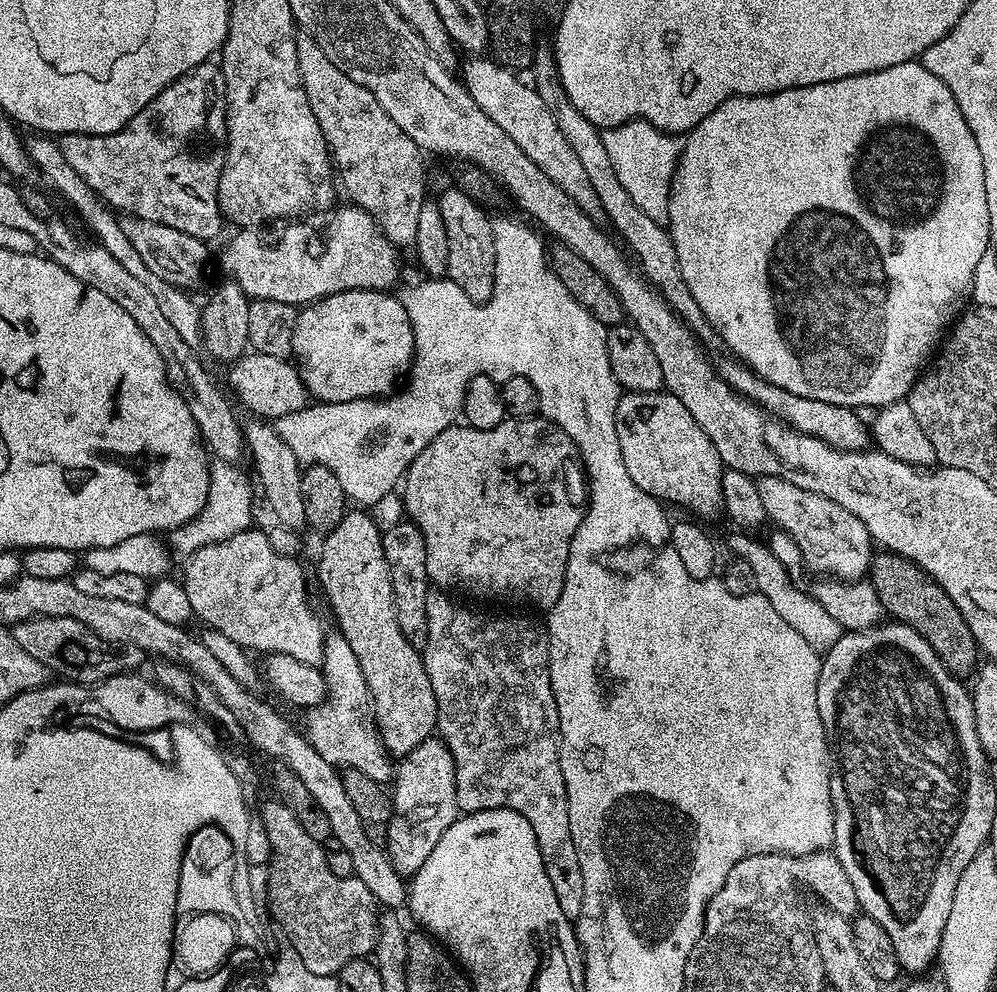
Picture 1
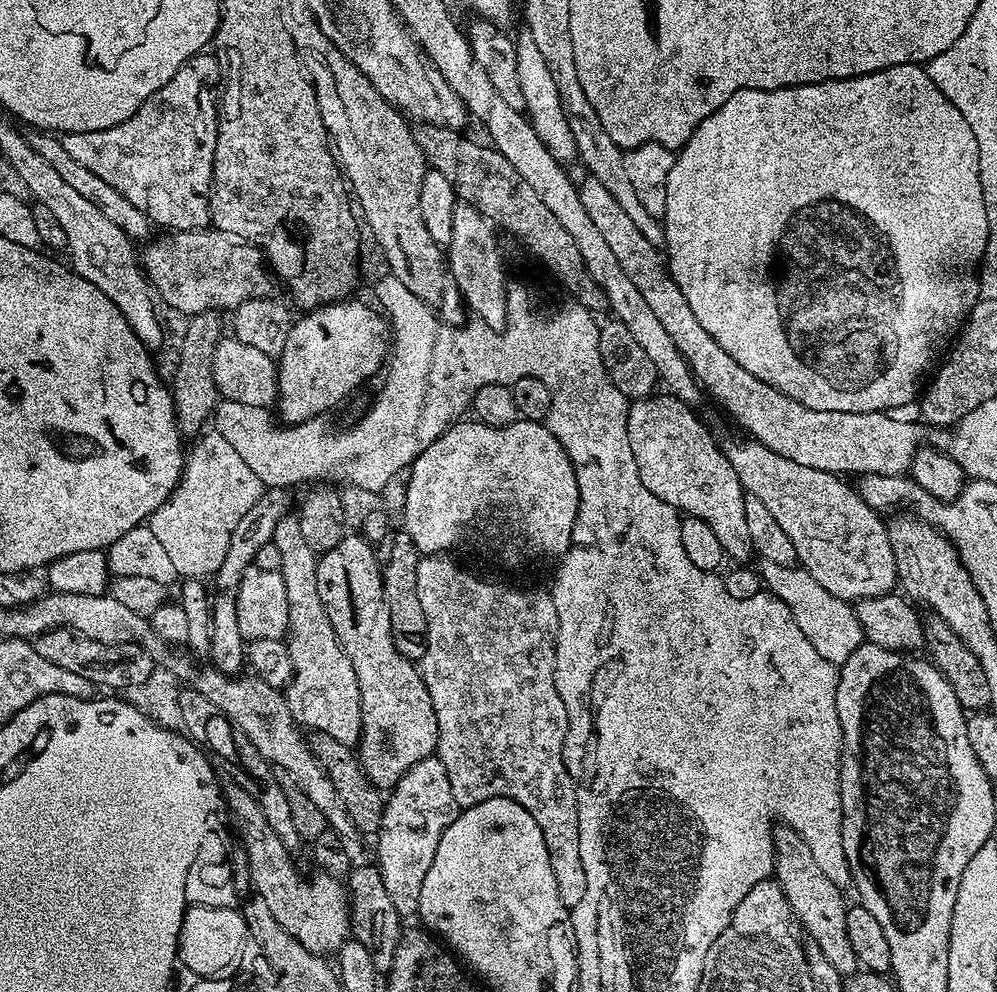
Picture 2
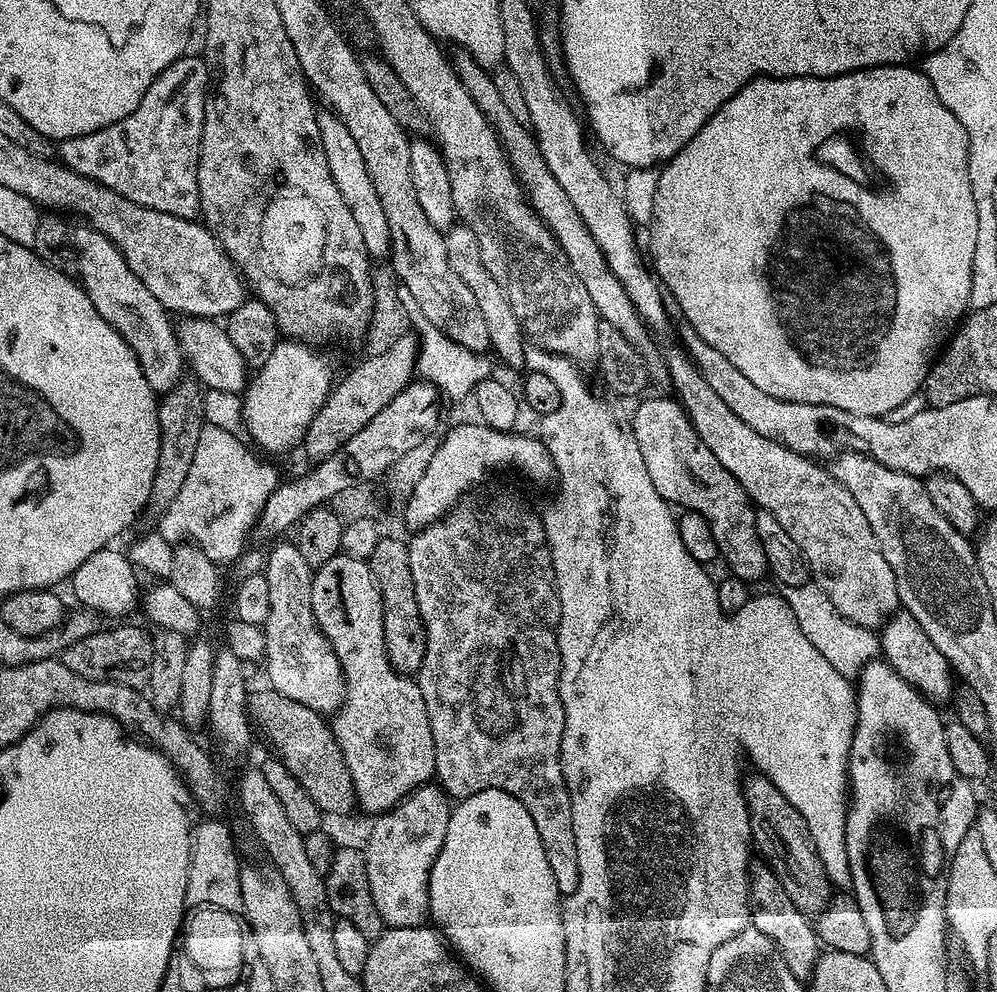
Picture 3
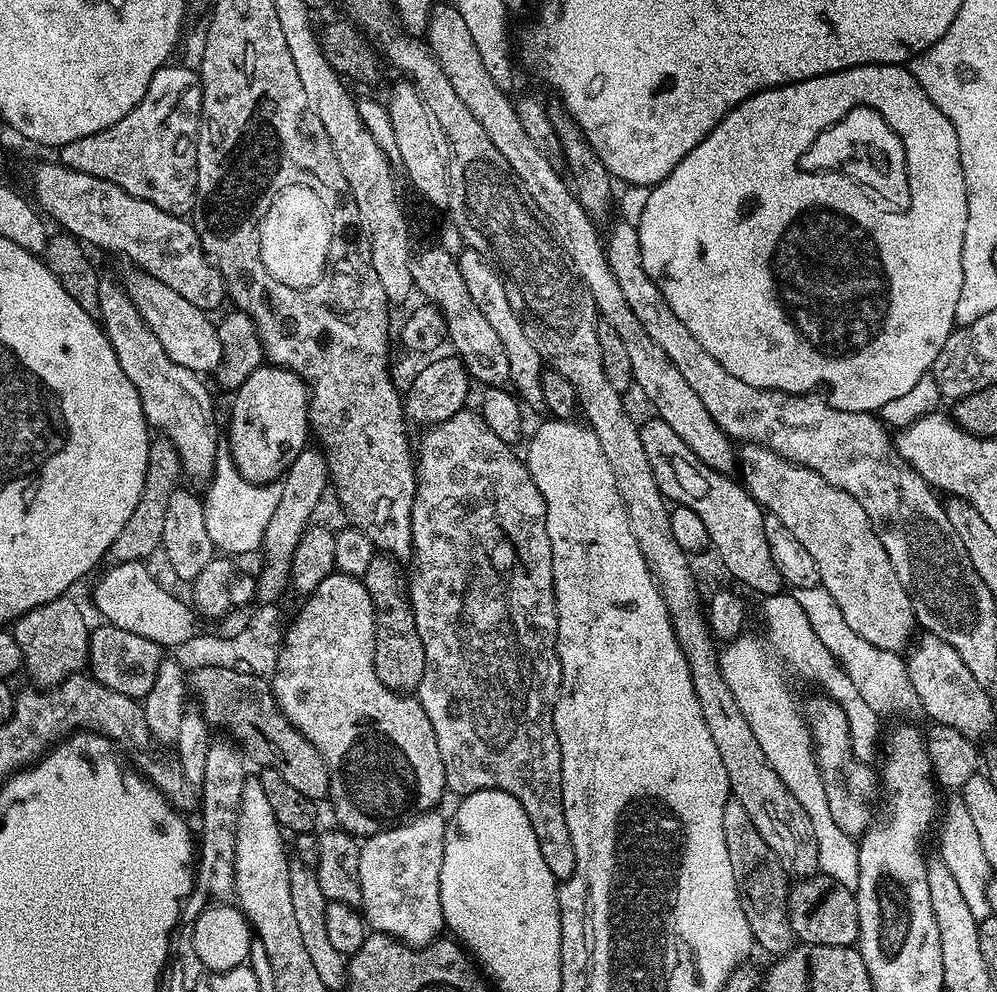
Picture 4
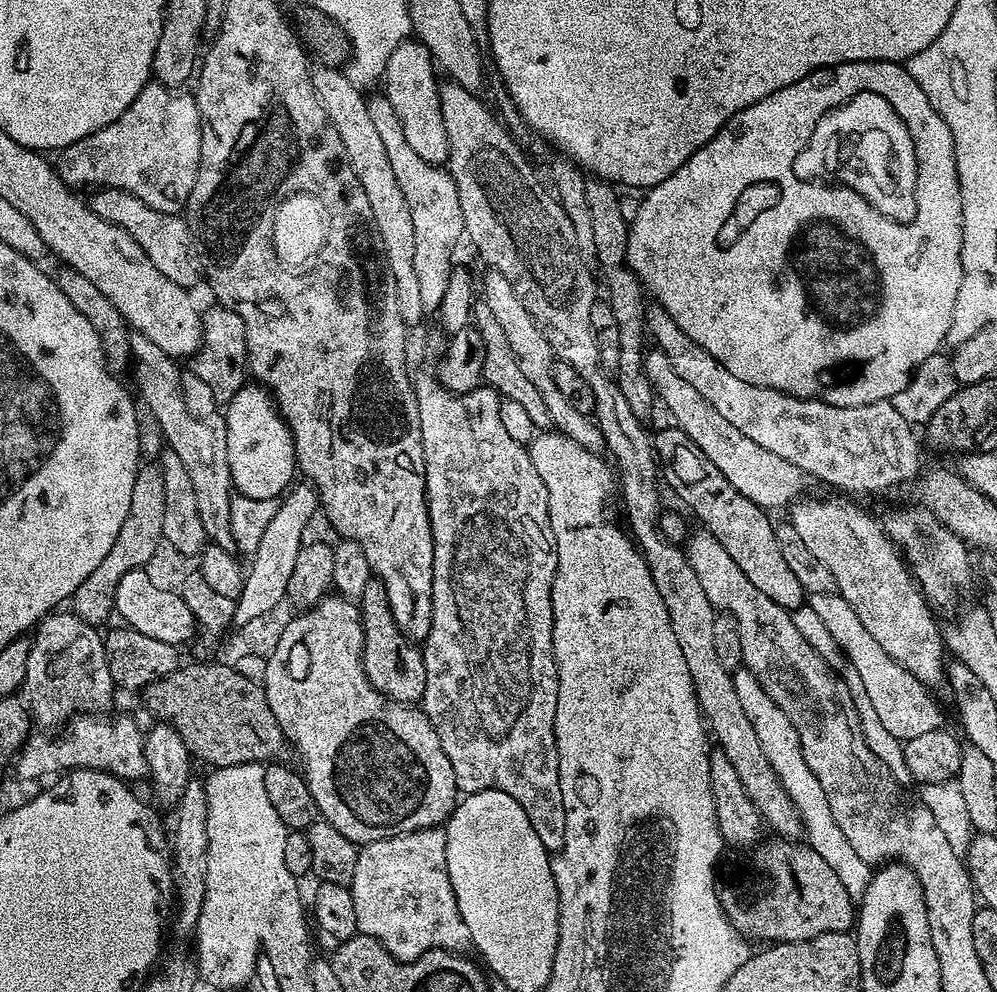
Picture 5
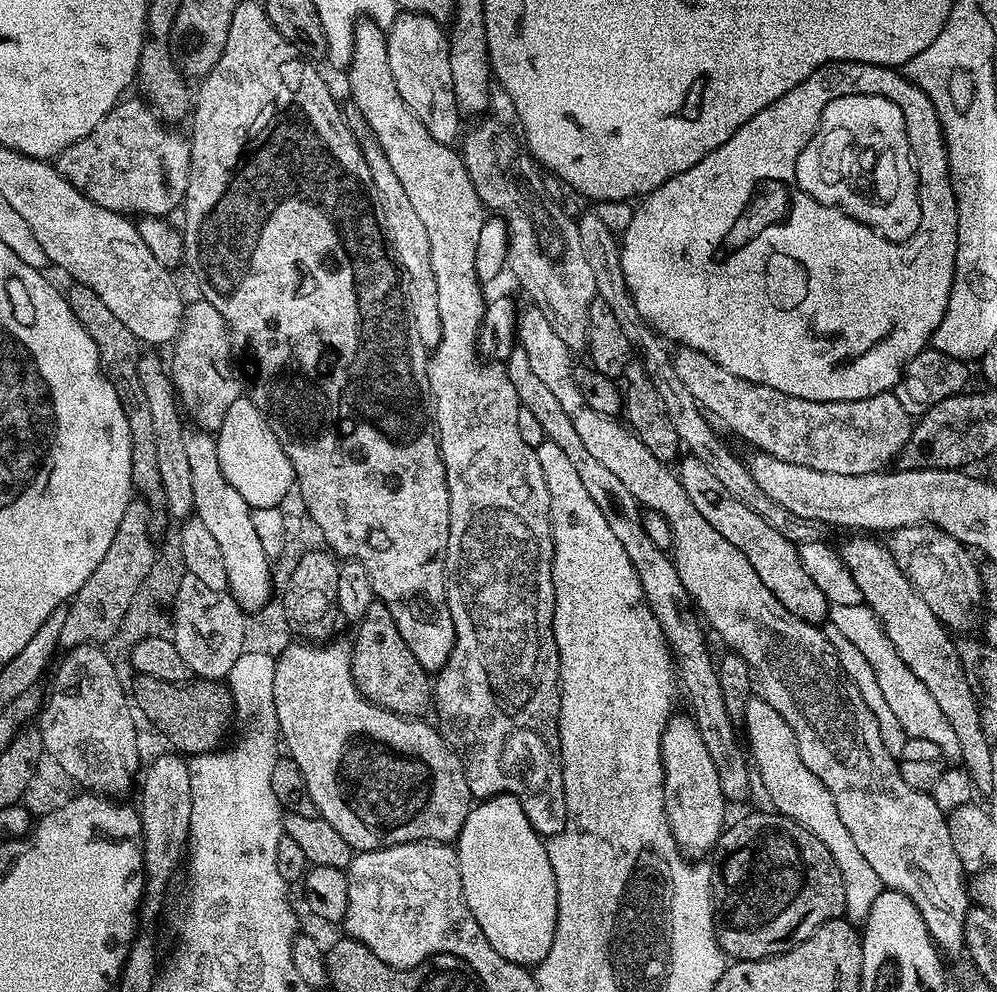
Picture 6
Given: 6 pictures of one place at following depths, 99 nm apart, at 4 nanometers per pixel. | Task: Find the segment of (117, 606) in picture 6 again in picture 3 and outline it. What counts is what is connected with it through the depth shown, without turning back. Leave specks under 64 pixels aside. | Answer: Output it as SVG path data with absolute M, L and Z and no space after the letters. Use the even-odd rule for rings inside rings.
M195 383L186 384L165 393L156 406L160 427L158 470L154 470L154 486L150 486L147 507L147 511L153 512L153 517L156 518L163 516L165 510L170 506L170 502L174 502L174 498L178 498L178 490L182 490L182 482L186 482L186 474L190 471L190 462L194 462L198 434L201 426L204 425L204 411L202 410L204 392Z

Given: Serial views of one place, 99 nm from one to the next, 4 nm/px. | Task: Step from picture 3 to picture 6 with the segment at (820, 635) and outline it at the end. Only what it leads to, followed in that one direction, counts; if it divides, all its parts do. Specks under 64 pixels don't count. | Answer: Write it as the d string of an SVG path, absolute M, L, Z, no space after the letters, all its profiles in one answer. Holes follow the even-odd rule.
M861 602L854 606L831 605L828 609L827 623L838 626L838 630L854 647L870 662L871 669L874 670L874 678L878 678L878 690L882 690L882 698L886 698L890 710L902 722L902 730L909 738L926 738L926 742L934 742L938 750L946 758L956 758L960 755L958 738L954 735L954 729L950 727L950 722L946 722L946 714L938 707L938 702L934 702L934 697L930 695L930 690L898 658L892 643L886 638L884 627L875 616L868 605Z

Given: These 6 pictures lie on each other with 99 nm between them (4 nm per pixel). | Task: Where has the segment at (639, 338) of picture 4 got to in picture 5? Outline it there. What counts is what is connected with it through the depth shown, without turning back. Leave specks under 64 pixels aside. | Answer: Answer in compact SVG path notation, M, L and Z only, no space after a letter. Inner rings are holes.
M658 350L645 351L644 366L646 378L652 383L659 403L664 403L669 414L676 419L673 420L675 427L681 428L692 439L694 446L698 446L698 450L702 450L702 454L706 454L706 458L722 470L722 478L726 478L738 494L750 498L750 502L765 510L787 509L805 495L804 487L810 483L808 473L794 466L794 462L786 462L786 458L778 458L778 454L758 446L758 442L746 438L742 430L726 422L726 418L722 418L722 414L718 414L718 410L714 410L714 406L710 406L710 402L706 402L706 398L702 398L690 382L686 382L686 378L679 376L674 366L670 366L670 358L666 358L666 354Z

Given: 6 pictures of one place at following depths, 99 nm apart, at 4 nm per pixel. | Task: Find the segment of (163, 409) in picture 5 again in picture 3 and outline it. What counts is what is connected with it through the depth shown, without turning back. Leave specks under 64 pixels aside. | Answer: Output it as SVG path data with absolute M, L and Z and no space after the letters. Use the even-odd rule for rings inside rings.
M91 226L80 227L84 228L78 229L77 232L75 229L74 232L74 247L76 272L85 294L90 298L90 302L94 302L94 310L98 310L98 314L102 314L102 318L106 318L106 322L110 322L110 326L114 326L114 330L118 330L118 334L130 346L130 350L134 350L134 354L138 358L138 366L142 366L142 374L153 392L157 394L171 392L181 383L180 371L185 371L186 368L184 354L180 350L180 340L176 336L173 317L168 309L162 306L162 302L158 302L158 298L154 298L154 294L150 294L150 290L146 290L146 286L142 286L142 278L138 278L138 274L134 274L134 270L130 270L126 258L118 250L118 246L114 246L114 242L110 242L110 238L106 238L106 234L102 234L97 228Z

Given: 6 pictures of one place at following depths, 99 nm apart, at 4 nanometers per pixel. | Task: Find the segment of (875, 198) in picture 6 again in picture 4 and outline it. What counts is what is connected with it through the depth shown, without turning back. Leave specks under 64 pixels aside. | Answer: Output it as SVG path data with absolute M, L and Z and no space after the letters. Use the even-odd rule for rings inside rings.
M860 100L860 104L852 104L852 106L864 106L864 110L858 112L850 112L850 118L836 118L832 120L832 124L824 124L824 128L820 128L820 132L816 132L816 136L812 136L812 140L808 140L808 144L804 144L802 148L802 164L806 168L816 168L816 166L844 166L850 168L850 172L856 172L856 176L862 176L864 182L868 182L870 186L876 186L884 196L892 198L894 202L898 202L902 212L911 212L913 209L913 199L915 195L910 190L910 156L906 151L906 144L900 141L900 136L895 132L890 122L882 122L882 109L877 104L868 100Z

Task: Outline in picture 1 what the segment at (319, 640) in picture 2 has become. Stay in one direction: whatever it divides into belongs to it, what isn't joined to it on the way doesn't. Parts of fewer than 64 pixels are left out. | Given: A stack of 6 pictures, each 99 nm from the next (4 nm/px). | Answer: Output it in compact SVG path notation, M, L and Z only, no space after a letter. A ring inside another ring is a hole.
M252 418L249 421L249 424L245 423L242 428L246 448L250 456L252 452L252 464L260 475L260 488L264 491L264 500L276 515L275 523L282 527L289 527L290 530L299 534L303 533L308 519L306 506L302 502L302 482L300 481L302 465L290 450L290 446L282 442L282 438L269 421L263 418ZM338 630L329 631L324 637L322 671L328 694L323 704L307 709L305 716L308 717L302 723L303 734L310 746L314 746L314 750L318 750L318 754L322 754L322 758L336 769L362 770L366 778L374 778L374 782L387 785L394 776L394 760L384 749L380 731L376 728L376 716L372 713L372 700L368 696L362 666L358 666L358 658L354 658L350 642L346 642Z

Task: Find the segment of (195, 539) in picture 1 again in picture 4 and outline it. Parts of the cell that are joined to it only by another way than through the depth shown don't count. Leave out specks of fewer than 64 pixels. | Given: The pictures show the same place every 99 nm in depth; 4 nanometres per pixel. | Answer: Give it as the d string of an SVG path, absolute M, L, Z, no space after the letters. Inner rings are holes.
M217 455L216 465L212 471L211 480L207 481L205 492L202 492L205 510L205 524L207 533L213 543L215 551L220 554L227 554L229 557L244 556L247 552L261 551L263 536L266 534L266 526L269 525L270 518L277 509L278 502L281 501L283 486L280 482L267 484L256 484L240 472L231 455Z

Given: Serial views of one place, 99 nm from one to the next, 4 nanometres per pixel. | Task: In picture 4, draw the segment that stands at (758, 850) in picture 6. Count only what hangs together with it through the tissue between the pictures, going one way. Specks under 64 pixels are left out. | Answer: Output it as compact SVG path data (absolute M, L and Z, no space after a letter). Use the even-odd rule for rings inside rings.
M820 874L811 882L793 883L788 894L788 917L795 939L806 944L852 946L860 938L856 893L830 876Z

